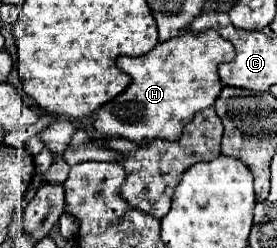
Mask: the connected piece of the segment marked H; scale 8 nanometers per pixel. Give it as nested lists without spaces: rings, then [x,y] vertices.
[[[213,30],[203,34],[185,32],[173,40],[157,44],[151,52],[137,58],[121,56],[117,66],[131,76],[131,84],[125,92],[95,112],[93,130],[101,136],[125,138],[139,146],[145,146],[151,140],[177,140],[183,126],[193,118],[195,112],[213,106],[223,88],[217,66],[233,58],[233,44]]]

